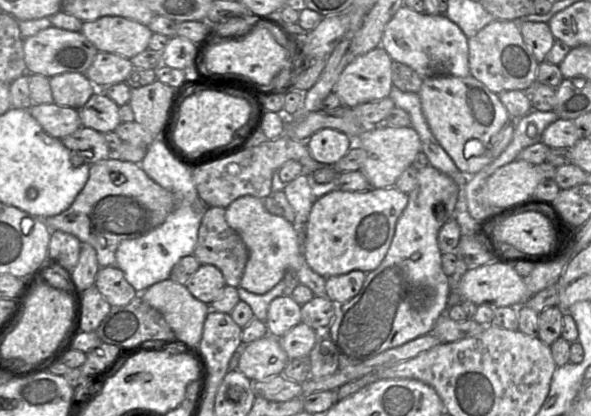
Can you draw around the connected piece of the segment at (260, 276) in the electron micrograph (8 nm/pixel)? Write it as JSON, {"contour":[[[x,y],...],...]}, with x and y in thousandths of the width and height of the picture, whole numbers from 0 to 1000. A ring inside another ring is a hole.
{"contour":[[[423,469],[396,481],[381,505],[384,538],[408,567],[421,603],[404,690],[445,709],[479,671],[486,649],[497,649],[506,683],[525,692],[533,712],[553,714],[552,668],[531,654],[519,635],[506,582],[504,548],[479,522],[459,517],[448,502],[443,478]]]}

